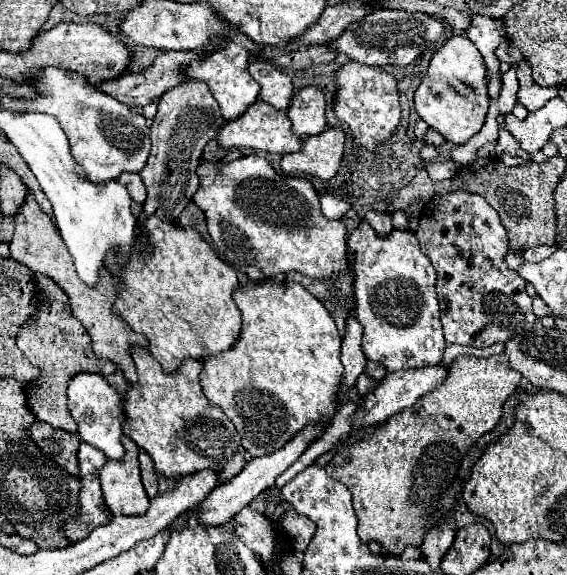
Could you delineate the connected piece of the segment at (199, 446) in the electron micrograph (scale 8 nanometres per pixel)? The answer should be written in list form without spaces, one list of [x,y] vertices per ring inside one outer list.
[[[131,349],[135,367],[137,367],[137,375],[139,381],[137,385],[127,389],[125,395],[125,409],[127,409],[127,423],[123,427],[125,435],[131,437],[141,449],[145,449],[153,463],[155,463],[155,471],[163,477],[169,479],[177,479],[177,477],[185,477],[191,473],[199,473],[207,467],[215,469],[219,473],[221,483],[231,481],[237,473],[241,473],[241,469],[245,467],[245,449],[239,441],[239,433],[235,431],[233,423],[223,415],[221,409],[211,407],[207,397],[203,395],[203,387],[201,387],[201,371],[203,371],[203,363],[195,361],[195,359],[187,359],[177,375],[165,375],[159,361],[151,357],[151,353],[147,349]]]

